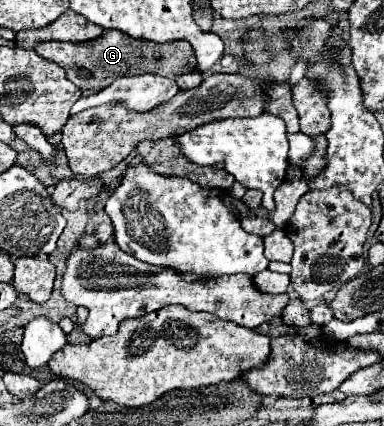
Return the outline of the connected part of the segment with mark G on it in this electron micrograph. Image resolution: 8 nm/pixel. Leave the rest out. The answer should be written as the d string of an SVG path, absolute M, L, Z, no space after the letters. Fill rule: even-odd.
M104 30L100 38L84 42L84 44L64 44L64 42L42 42L34 48L42 58L52 60L56 64L60 64L66 74L68 80L74 82L82 94L94 94L98 90L102 90L102 86L108 86L114 78L118 76L136 76L136 74L144 74L144 72L152 72L152 74L160 74L166 78L176 78L180 74L192 72L196 70L196 56L194 56L194 48L182 40L182 42L166 42L166 44L156 44L150 40L134 40L128 34L122 34L118 30ZM84 68L88 70L92 76L86 80L82 76L78 76L78 70Z

